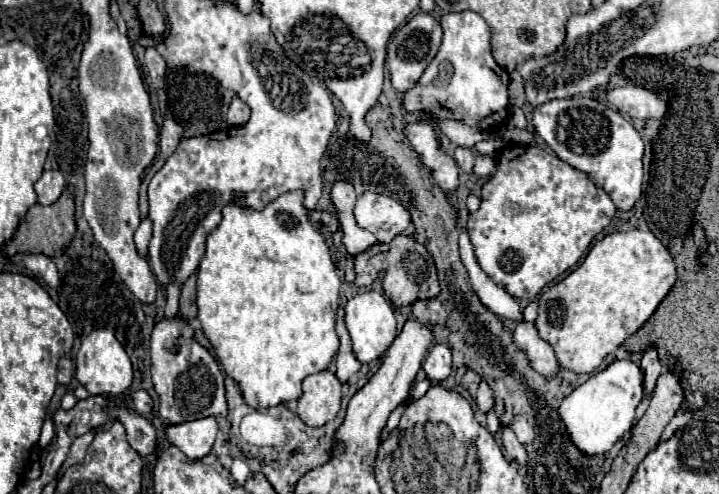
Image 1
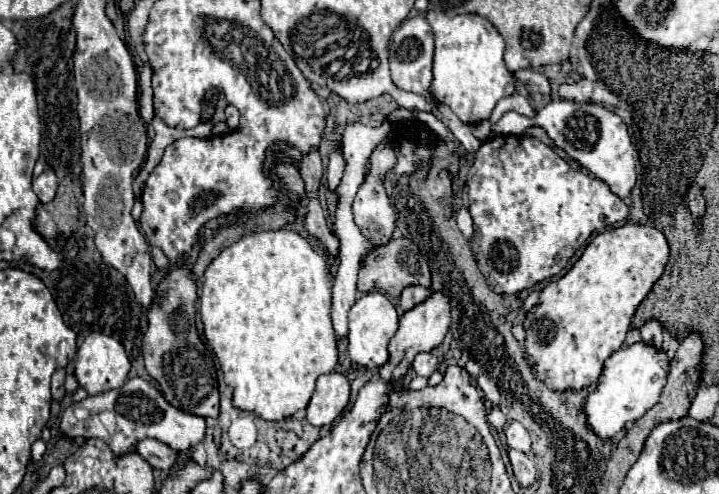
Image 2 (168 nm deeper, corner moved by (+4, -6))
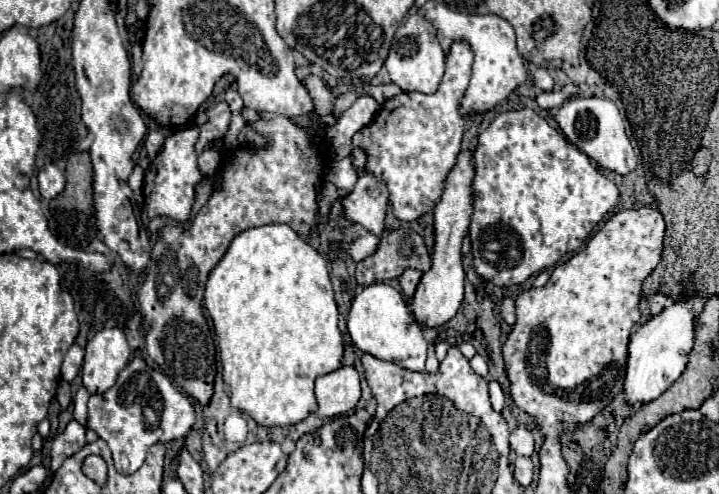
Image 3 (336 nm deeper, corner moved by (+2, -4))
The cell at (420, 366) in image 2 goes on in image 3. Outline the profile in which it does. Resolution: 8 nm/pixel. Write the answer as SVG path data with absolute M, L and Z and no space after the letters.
M376 282L354 296L348 312L348 332L352 336L352 342L362 352L368 352L380 360L394 362L412 372L424 372L426 340L422 328L416 322L408 304L404 302L402 294L390 284Z

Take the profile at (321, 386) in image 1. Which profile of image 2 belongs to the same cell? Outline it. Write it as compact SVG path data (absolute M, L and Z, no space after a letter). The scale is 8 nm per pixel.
M322 374L316 380L316 390L306 406L306 420L312 426L332 424L350 400L350 382L342 374Z

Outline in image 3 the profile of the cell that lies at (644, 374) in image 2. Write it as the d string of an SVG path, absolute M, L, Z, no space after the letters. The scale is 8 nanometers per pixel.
M694 296L678 300L632 332L628 346L626 380L624 380L624 392L628 404L638 404L638 402L646 404L650 400L656 400L666 388L670 388L674 380L680 378L688 362L688 354L692 352L694 346L696 316L692 312L692 306L694 306Z

